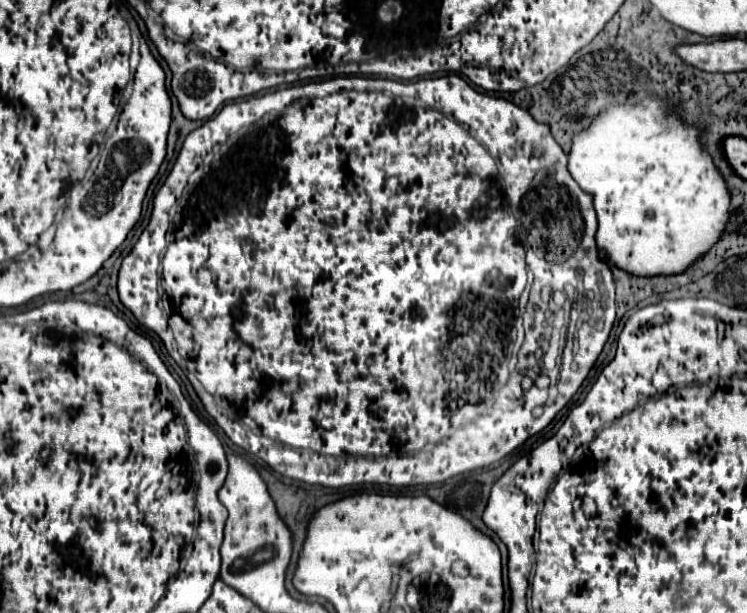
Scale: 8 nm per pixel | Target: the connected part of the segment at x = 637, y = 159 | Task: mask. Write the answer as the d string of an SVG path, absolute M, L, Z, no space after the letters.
M626 97L625 102L613 103L597 115L597 121L573 137L569 173L583 191L593 195L599 219L597 245L605 249L611 265L633 275L681 273L723 233L729 217L729 193L711 157L701 149L701 132L697 128L681 124L679 117L667 109L666 101L648 97L637 104L633 97Z

